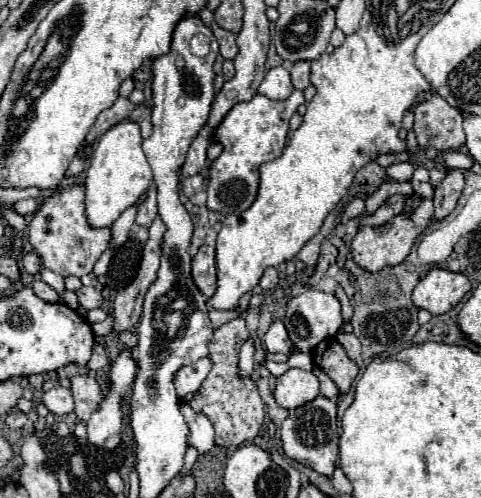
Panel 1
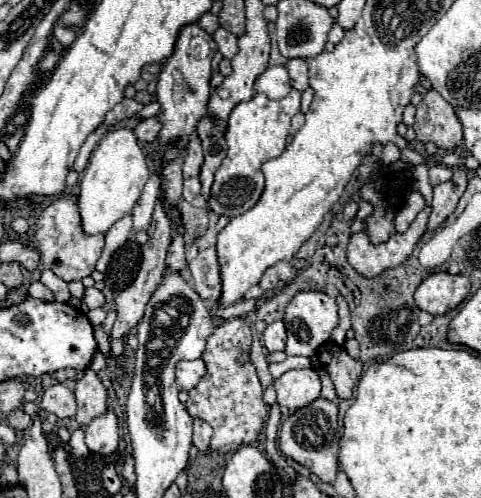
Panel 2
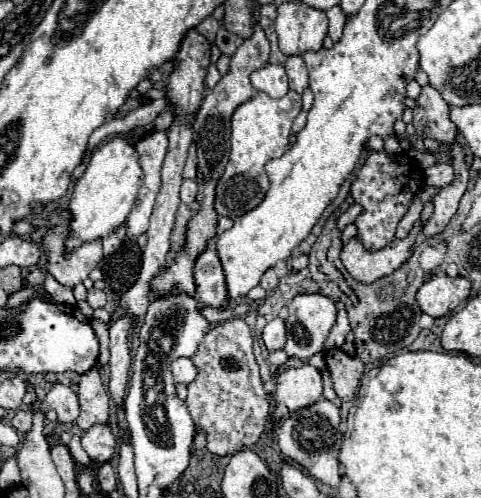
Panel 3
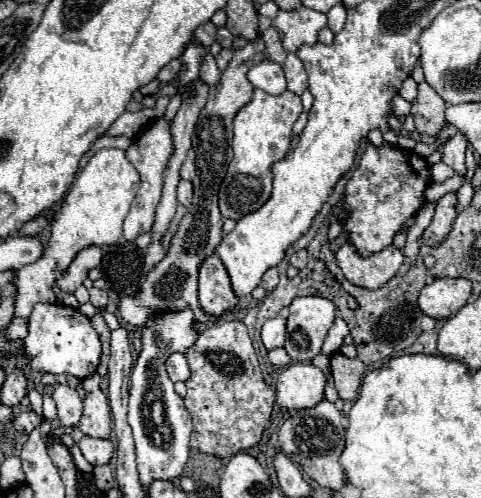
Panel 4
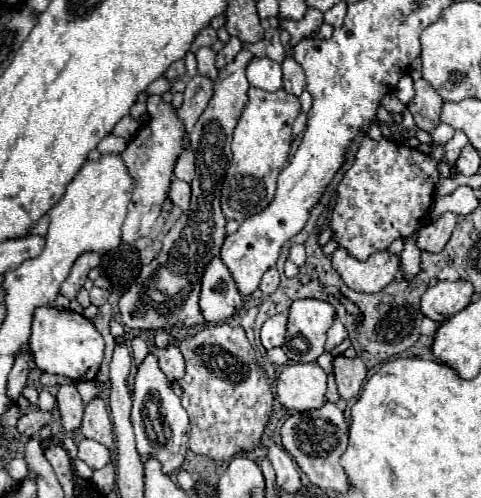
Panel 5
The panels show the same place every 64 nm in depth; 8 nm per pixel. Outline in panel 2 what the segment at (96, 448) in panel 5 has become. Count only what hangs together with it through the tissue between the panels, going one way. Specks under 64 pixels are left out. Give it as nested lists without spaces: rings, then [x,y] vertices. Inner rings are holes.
[[[112,410],[104,412],[102,416],[96,416],[86,426],[86,444],[92,452],[112,454],[118,448],[118,442],[118,416]]]

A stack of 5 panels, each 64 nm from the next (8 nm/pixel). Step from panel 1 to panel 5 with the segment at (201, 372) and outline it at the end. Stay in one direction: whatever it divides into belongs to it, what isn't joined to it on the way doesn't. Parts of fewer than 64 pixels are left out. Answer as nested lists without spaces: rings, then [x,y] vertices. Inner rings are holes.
[[[164,348],[164,352],[156,352],[156,356],[160,356],[160,370],[170,382],[178,382],[184,378],[186,366],[178,348]]]

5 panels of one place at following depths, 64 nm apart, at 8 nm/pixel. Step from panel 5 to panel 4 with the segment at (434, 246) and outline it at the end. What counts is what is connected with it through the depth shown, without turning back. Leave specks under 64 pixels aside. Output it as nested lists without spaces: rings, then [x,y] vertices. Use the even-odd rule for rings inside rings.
[[[450,192],[450,194],[444,194],[442,198],[438,198],[438,202],[436,202],[436,214],[432,218],[432,224],[422,234],[422,242],[424,244],[436,246],[440,240],[446,238],[446,234],[450,232],[450,228],[454,224],[456,214],[458,214],[456,212],[456,204],[458,204],[456,192]]]

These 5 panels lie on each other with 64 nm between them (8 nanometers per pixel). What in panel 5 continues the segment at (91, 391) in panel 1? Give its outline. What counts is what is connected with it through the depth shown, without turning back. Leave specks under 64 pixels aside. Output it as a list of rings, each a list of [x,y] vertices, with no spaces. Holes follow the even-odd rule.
[[[92,398],[92,400],[84,406],[84,420],[82,420],[80,432],[82,432],[86,438],[98,440],[98,442],[102,442],[102,444],[114,444],[110,414],[108,414],[106,402],[104,402],[102,398]]]

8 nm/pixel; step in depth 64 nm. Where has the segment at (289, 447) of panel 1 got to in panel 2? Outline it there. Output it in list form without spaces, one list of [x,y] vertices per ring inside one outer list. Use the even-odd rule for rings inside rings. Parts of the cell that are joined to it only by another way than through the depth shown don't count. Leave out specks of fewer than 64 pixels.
[[[318,398],[312,404],[292,412],[278,430],[278,444],[284,456],[310,468],[322,482],[334,482],[338,472],[338,406],[326,398]]]

